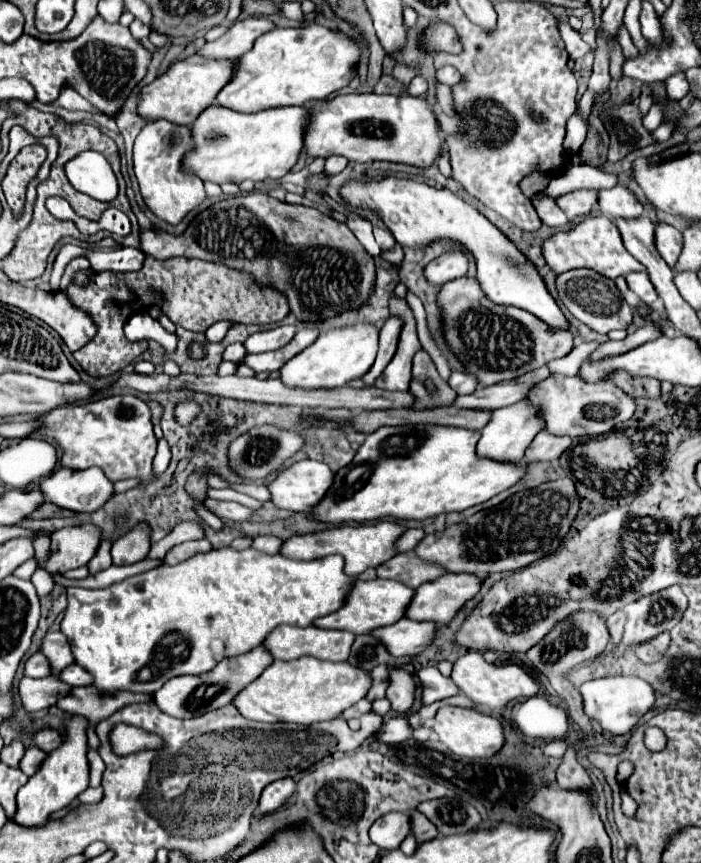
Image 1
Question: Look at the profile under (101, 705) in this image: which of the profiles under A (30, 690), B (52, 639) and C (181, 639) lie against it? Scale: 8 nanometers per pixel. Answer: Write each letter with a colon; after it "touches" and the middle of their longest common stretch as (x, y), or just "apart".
A: touches (63, 696)
B: apart
C: touches (119, 692)

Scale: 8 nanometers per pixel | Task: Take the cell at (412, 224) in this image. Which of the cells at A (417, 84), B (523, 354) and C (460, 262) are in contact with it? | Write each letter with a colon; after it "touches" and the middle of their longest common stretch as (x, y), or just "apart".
A: apart
B: touches (519, 307)
C: touches (463, 247)

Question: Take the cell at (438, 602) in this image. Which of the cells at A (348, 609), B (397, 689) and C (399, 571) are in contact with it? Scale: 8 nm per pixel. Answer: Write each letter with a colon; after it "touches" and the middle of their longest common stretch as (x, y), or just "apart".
A: touches (410, 602)
B: apart
C: touches (432, 580)

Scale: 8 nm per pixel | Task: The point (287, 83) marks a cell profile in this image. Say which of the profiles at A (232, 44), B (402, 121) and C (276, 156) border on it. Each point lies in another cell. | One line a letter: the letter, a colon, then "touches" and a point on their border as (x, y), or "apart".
A: touches (256, 39)
B: touches (317, 100)
C: touches (258, 110)

